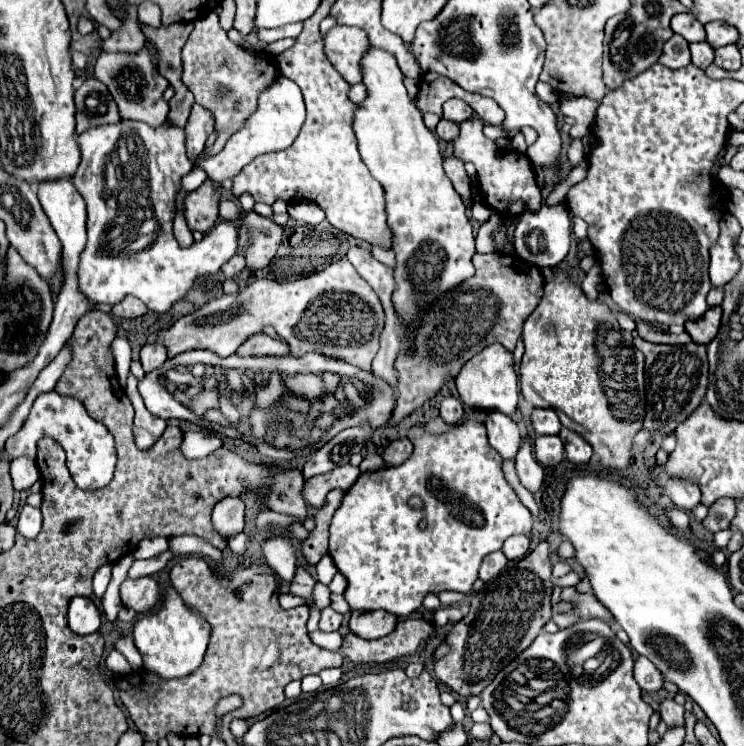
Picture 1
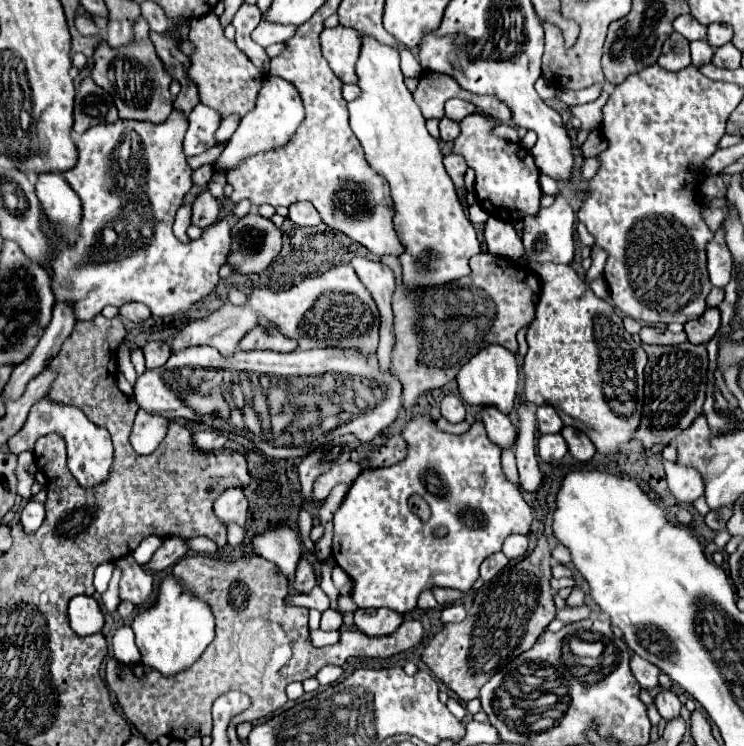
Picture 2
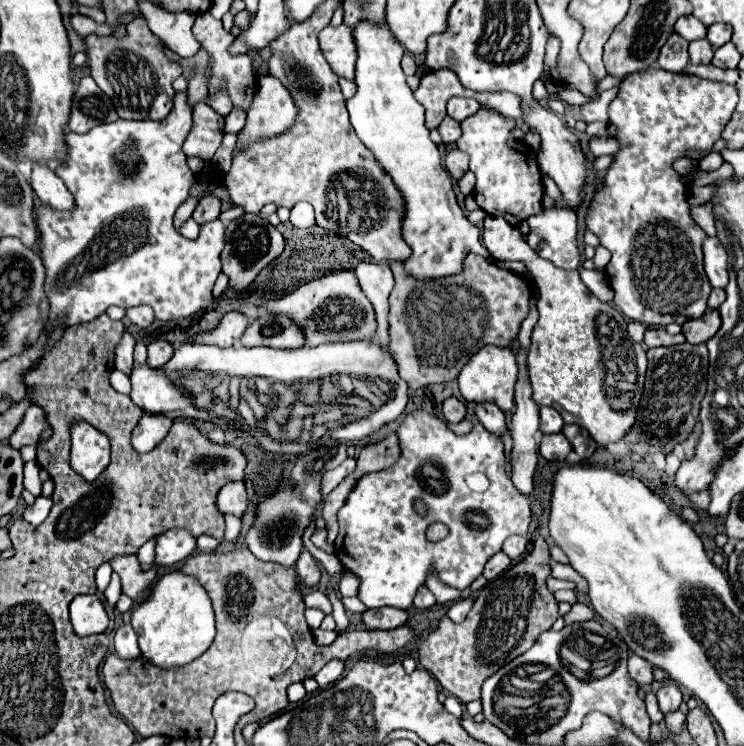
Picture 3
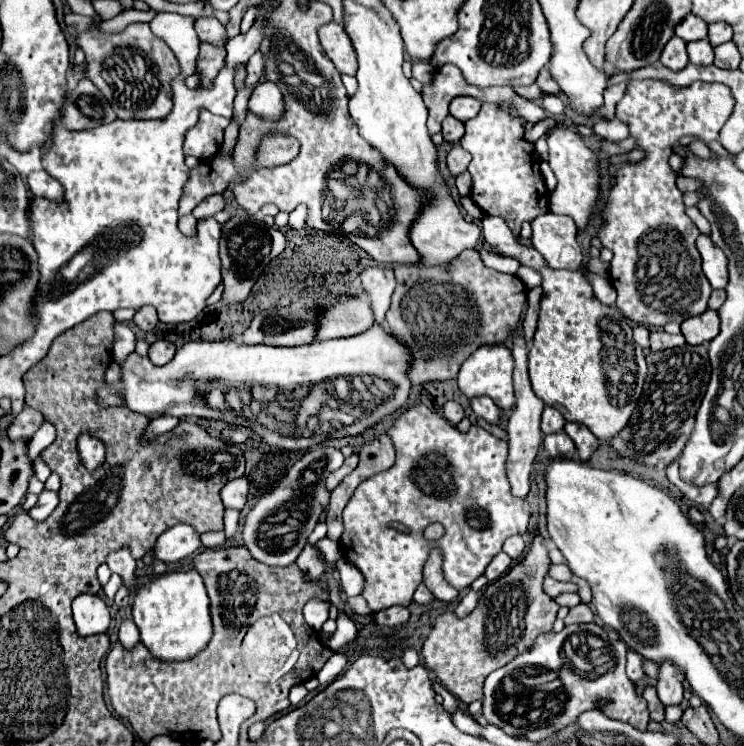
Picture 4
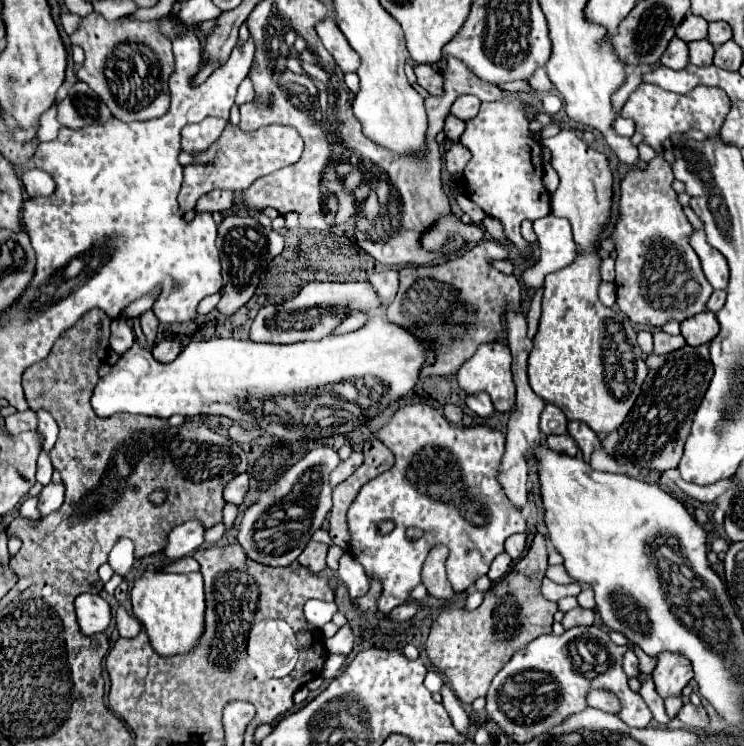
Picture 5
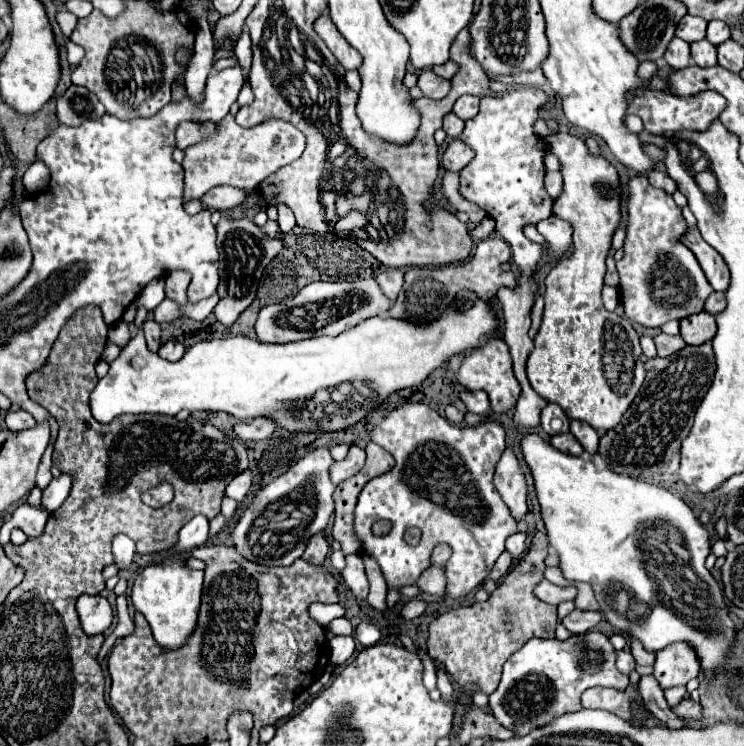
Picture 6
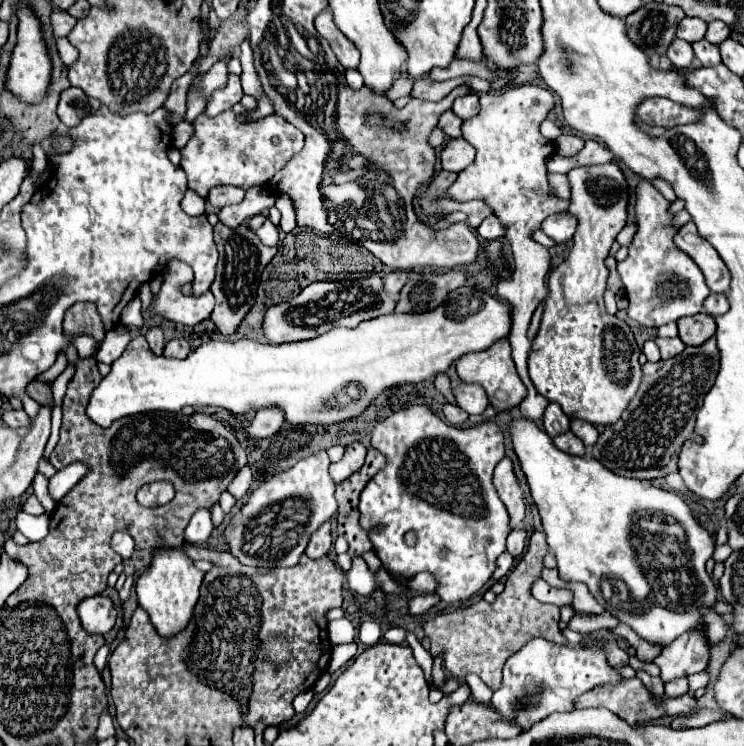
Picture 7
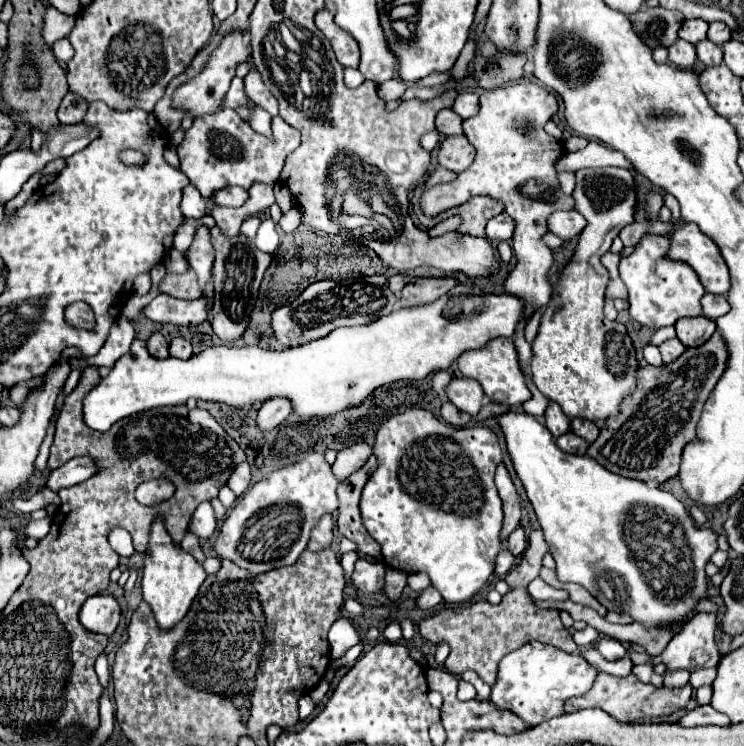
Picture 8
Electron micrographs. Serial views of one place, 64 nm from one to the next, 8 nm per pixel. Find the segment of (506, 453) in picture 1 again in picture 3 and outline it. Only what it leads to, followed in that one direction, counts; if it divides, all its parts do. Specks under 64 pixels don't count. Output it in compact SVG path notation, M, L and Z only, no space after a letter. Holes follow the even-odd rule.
M484 402L484 404L478 404L476 406L476 416L478 420L484 424L484 428L494 434L496 438L502 438L504 434L508 434L508 426L506 426L506 416L504 412L490 404L490 402Z

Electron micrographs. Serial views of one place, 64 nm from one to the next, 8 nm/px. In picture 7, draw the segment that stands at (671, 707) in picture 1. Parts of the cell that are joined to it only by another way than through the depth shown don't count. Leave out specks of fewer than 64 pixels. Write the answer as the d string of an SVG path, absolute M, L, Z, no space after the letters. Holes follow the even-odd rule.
M698 632L682 634L678 640L668 644L666 648L662 648L662 652L653 660L653 663L660 668L660 678L664 684L678 680L678 678L686 678L694 672L702 672L708 666L708 662L710 662L710 650L706 648L706 640L702 640L702 636L698 636Z

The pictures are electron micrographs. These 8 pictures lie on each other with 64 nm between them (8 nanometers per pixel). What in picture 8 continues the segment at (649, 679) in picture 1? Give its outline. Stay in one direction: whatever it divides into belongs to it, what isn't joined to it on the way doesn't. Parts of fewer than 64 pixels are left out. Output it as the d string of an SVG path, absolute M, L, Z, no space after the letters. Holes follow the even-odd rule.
M602 638L602 640L598 642L598 650L600 650L600 654L602 654L606 660L612 660L612 662L626 656L626 648L624 648L618 640L614 640L614 638Z

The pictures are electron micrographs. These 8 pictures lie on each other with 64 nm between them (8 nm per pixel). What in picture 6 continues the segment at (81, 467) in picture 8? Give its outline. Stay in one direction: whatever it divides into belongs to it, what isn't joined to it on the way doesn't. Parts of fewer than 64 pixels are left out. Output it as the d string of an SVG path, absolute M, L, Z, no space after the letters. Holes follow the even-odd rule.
M62 474L60 478L52 478L48 488L42 492L42 508L46 512L58 510L70 492L70 484L72 484L72 478L68 474Z

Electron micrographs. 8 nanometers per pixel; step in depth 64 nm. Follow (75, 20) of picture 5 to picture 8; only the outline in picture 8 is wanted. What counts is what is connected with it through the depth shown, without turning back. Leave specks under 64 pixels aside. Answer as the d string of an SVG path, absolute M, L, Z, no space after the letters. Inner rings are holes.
M48 8L46 10L46 24L42 30L42 36L48 44L54 44L60 38L66 38L74 28L74 18L66 16L62 12L58 12L56 8Z

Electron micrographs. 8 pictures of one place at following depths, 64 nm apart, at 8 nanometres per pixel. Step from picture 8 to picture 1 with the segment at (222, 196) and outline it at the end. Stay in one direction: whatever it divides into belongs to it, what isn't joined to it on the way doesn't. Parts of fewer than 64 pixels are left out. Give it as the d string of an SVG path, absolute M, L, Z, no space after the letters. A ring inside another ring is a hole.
M204 180L204 184L190 192L184 198L184 218L188 228L194 232L208 232L218 222L218 204L220 190L214 188L212 180Z

